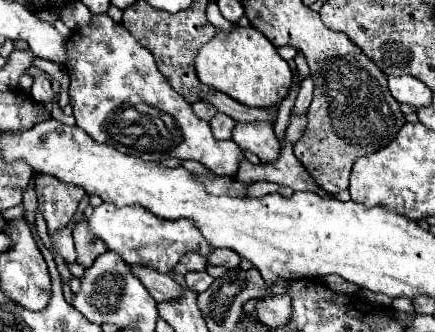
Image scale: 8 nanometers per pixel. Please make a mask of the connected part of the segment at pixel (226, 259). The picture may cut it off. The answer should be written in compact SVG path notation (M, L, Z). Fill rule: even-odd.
M219 248L219 250L215 250L215 252L209 256L207 264L211 264L211 266L225 266L225 268L229 268L229 270L235 270L235 268L239 268L239 264L241 264L241 256L239 256L237 252L227 250L227 248L225 248L225 250Z

